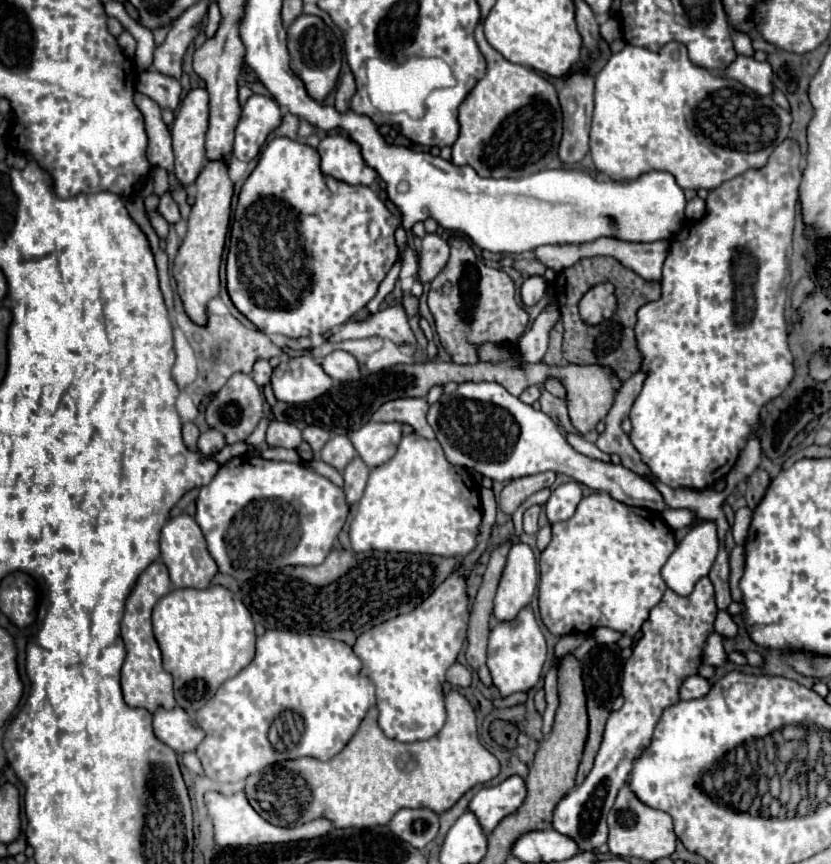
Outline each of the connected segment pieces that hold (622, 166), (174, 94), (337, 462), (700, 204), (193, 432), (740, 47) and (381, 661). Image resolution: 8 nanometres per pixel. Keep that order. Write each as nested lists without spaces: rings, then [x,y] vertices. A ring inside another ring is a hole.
[[[672,41],[656,53],[626,45],[596,75],[590,153],[596,169],[610,179],[636,179],[646,171],[658,169],[672,173],[682,189],[716,189],[752,167],[762,167],[770,151],[788,137],[790,123],[792,115],[778,107],[772,97],[758,95],[736,79],[694,67],[682,43]]]
[[[142,71],[136,77],[136,91],[148,95],[152,101],[156,101],[162,109],[176,111],[180,107],[180,95],[182,87],[180,81],[174,77],[166,77],[158,71]]]
[[[336,435],[332,437],[320,451],[320,459],[338,471],[344,471],[344,467],[356,457],[356,449],[350,443],[346,435]]]
[[[694,197],[694,199],[688,201],[688,205],[686,205],[686,217],[688,217],[690,221],[702,219],[704,211],[706,211],[706,201],[700,199],[700,197]]]
[[[188,421],[188,423],[182,425],[182,433],[184,433],[184,443],[190,449],[194,449],[196,447],[196,441],[198,441],[198,427],[192,421]]]
[[[732,29],[732,41],[734,41],[734,49],[736,49],[740,55],[746,55],[746,57],[752,57],[752,55],[754,55],[752,37],[750,37],[748,33]]]
[[[452,573],[424,603],[422,607],[410,611],[410,615],[398,615],[398,619],[390,619],[390,623],[382,623],[378,627],[372,627],[370,631],[362,633],[358,637],[358,643],[354,645],[354,653],[362,661],[360,675],[368,677],[376,685],[376,699],[378,699],[378,725],[384,731],[386,737],[396,741],[422,741],[434,737],[444,721],[446,721],[446,709],[444,709],[444,673],[446,669],[456,661],[462,643],[466,639],[466,627],[468,627],[468,595],[466,595],[466,579]]]

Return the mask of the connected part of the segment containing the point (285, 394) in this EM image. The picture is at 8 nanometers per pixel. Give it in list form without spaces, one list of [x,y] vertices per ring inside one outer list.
[[[308,355],[284,359],[272,373],[272,389],[278,401],[298,405],[324,395],[332,379]]]

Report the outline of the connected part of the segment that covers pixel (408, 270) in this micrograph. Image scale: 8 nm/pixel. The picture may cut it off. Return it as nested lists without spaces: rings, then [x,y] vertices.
[[[406,247],[406,253],[404,253],[404,265],[402,265],[402,271],[400,271],[400,279],[406,279],[406,277],[414,277],[416,275],[416,255],[410,247]]]

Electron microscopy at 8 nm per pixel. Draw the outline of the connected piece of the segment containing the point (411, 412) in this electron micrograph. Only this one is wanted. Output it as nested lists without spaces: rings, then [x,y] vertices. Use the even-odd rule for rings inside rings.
[[[396,399],[396,401],[382,405],[374,413],[374,421],[378,421],[378,423],[408,423],[414,427],[414,433],[418,433],[420,437],[434,439],[434,431],[426,423],[426,411],[428,411],[426,399]]]

